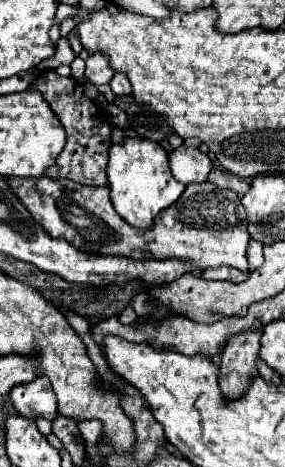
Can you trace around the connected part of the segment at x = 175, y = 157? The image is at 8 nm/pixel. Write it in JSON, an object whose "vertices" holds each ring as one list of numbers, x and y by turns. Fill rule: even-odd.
{"vertices":[[179,146,169,154,169,168,171,174,183,184,207,182,207,176,211,172,211,160,199,148]]}

